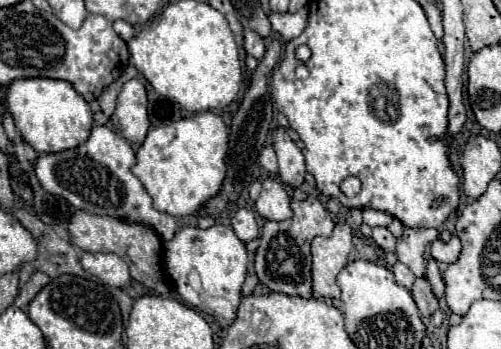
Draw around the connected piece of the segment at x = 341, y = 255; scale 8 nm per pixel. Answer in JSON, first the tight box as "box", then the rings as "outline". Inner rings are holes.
{"box":[311,223,353,299],"outline":[[[347,223],[337,225],[331,237],[315,237],[311,243],[311,255],[313,255],[313,297],[315,299],[339,299],[339,285],[335,283],[337,273],[347,265],[347,257],[353,251],[353,239],[351,239],[351,227]]]}

